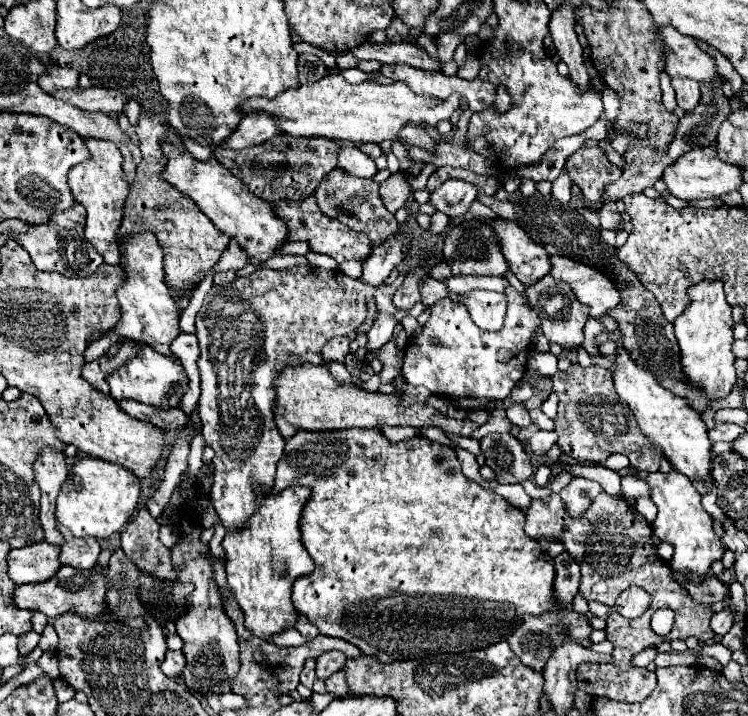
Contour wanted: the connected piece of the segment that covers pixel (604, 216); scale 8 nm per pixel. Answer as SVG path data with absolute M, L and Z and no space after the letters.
M609 203L605 205L601 211L599 211L599 219L601 219L601 227L607 229L607 231L619 231L619 213L617 213L617 207L615 203Z

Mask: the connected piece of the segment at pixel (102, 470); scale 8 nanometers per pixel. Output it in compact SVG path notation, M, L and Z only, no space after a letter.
M83 457L73 465L67 481L61 487L55 515L57 521L71 529L75 537L111 537L113 533L125 529L133 513L137 511L139 495L139 479L131 471L103 459Z

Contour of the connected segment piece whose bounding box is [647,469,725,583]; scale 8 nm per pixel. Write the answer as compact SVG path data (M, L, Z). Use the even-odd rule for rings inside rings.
M675 469L669 473L649 473L647 483L651 487L651 501L659 509L657 519L653 521L653 533L661 537L661 541L671 543L675 549L675 555L669 563L671 569L687 573L693 583L701 583L703 577L709 575L711 563L721 559L725 553L725 545L713 531L711 515L701 505L701 495L695 491L693 483Z

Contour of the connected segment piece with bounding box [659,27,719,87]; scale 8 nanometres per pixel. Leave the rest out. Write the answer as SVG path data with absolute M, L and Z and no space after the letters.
M673 27L659 31L665 37L665 45L669 45L669 53L665 53L665 71L669 77L687 77L697 83L711 83L715 87L715 81L719 79L715 57L699 49L693 37L685 37Z

